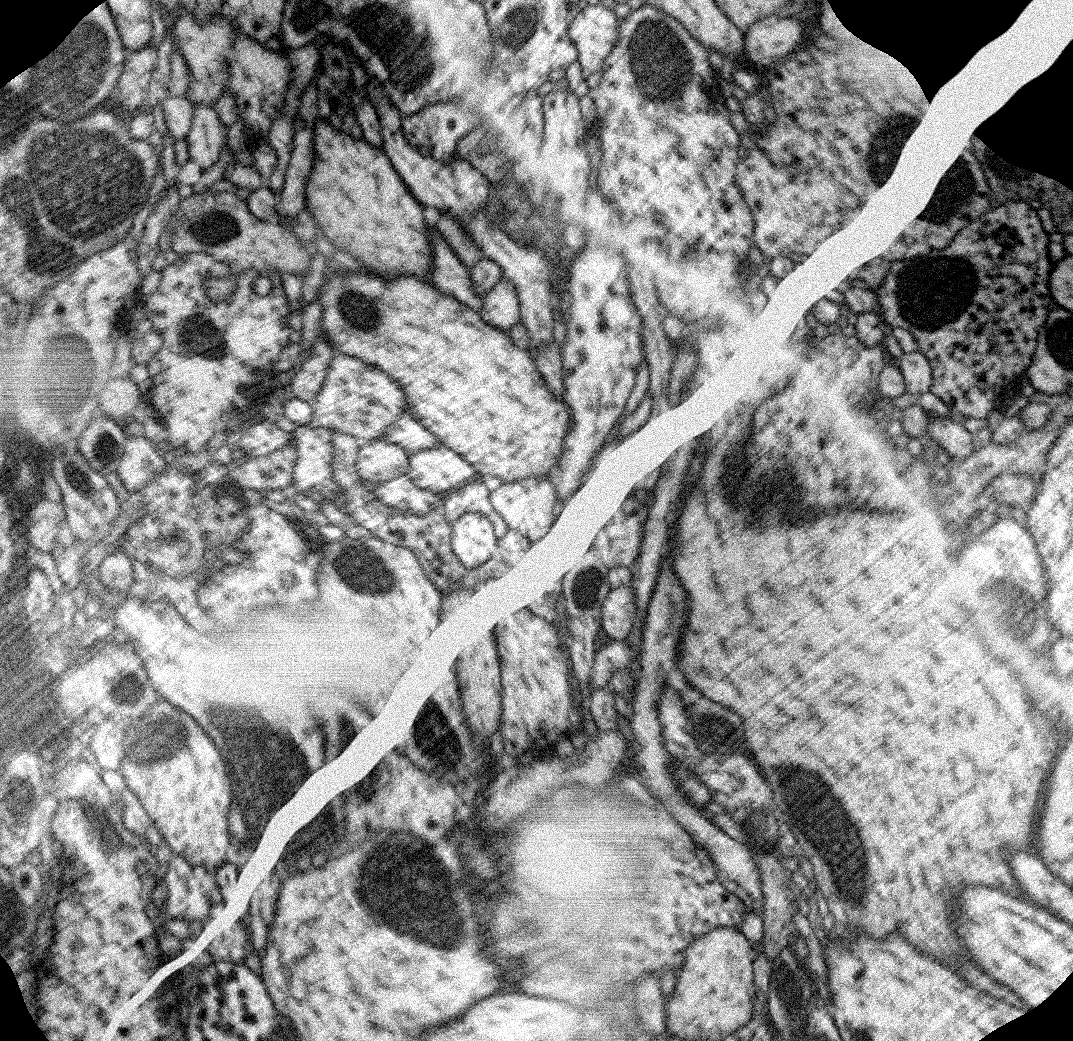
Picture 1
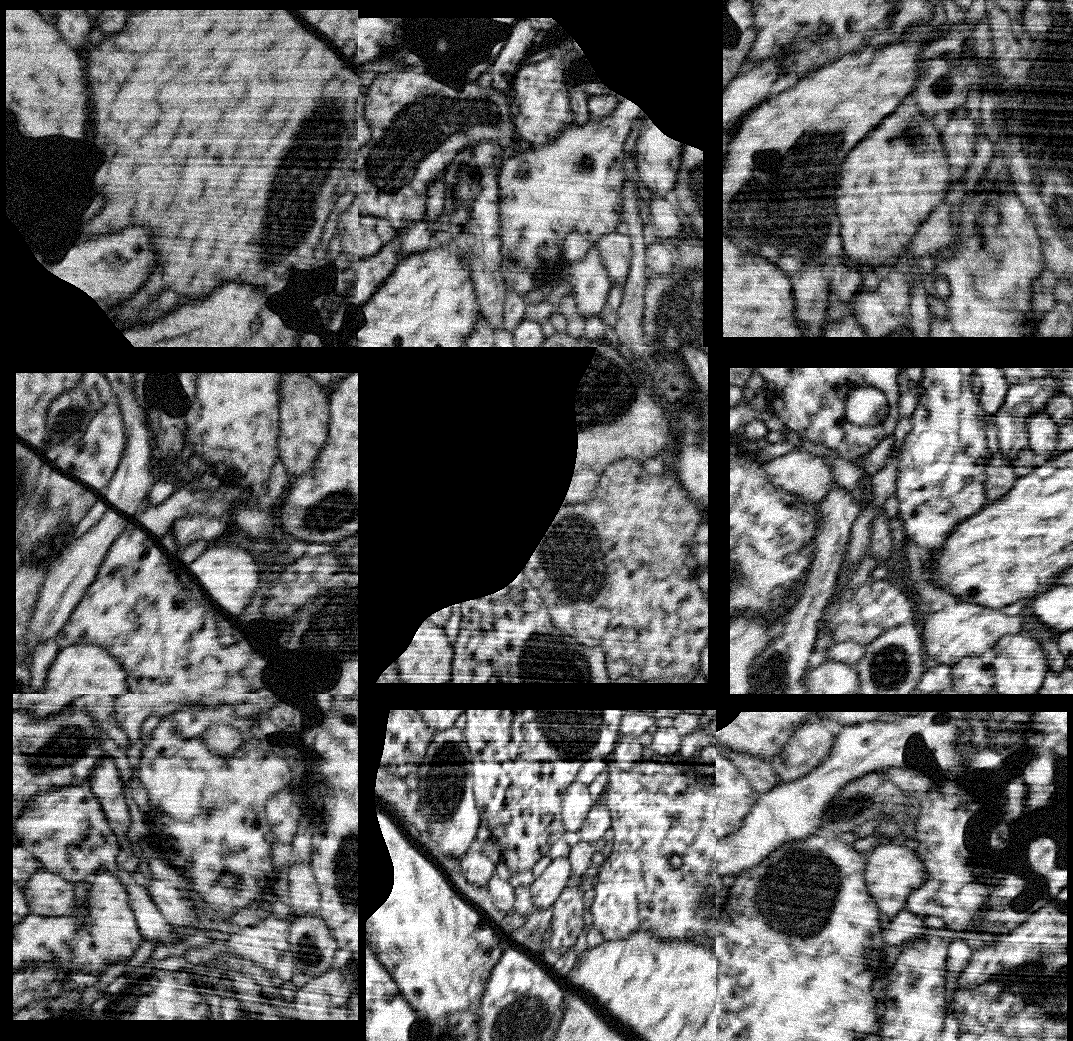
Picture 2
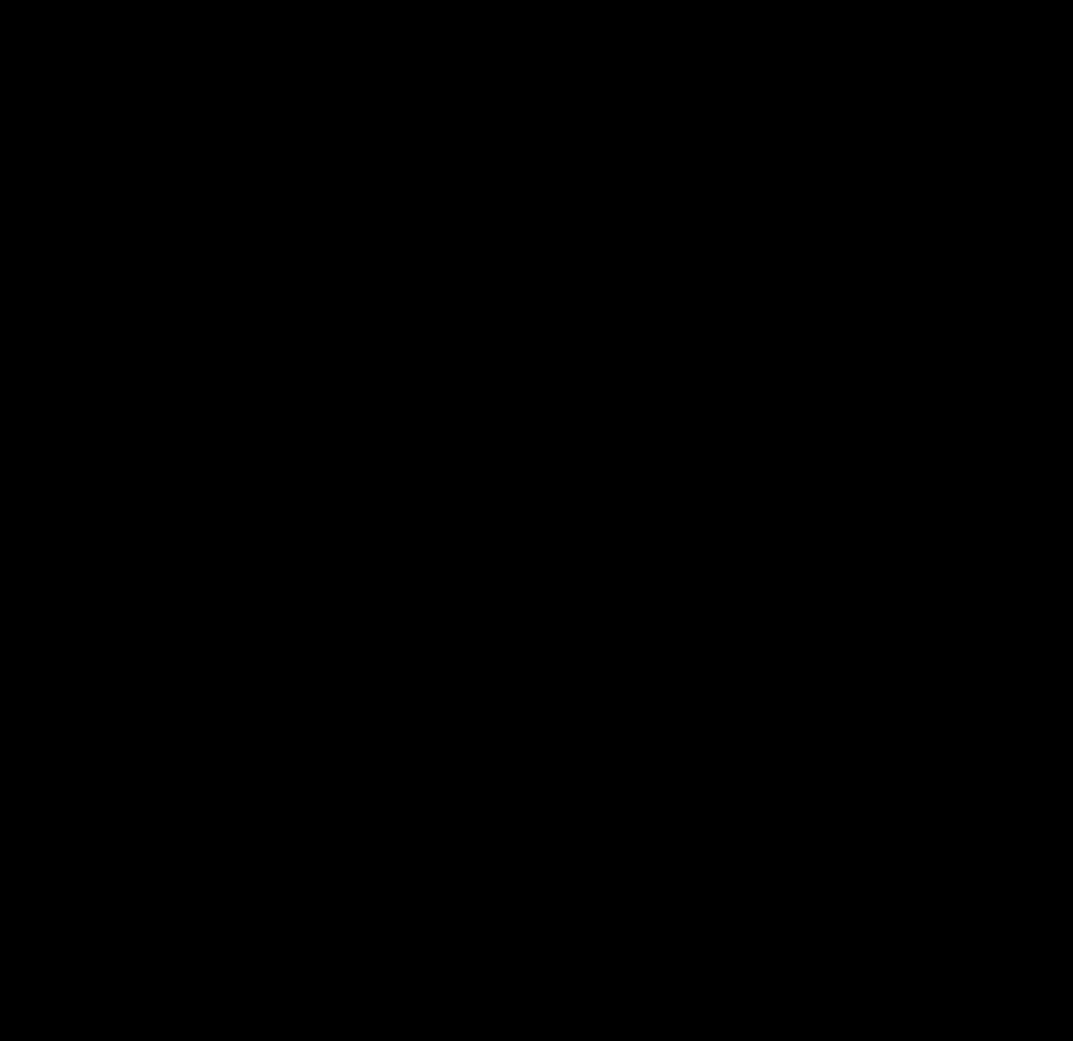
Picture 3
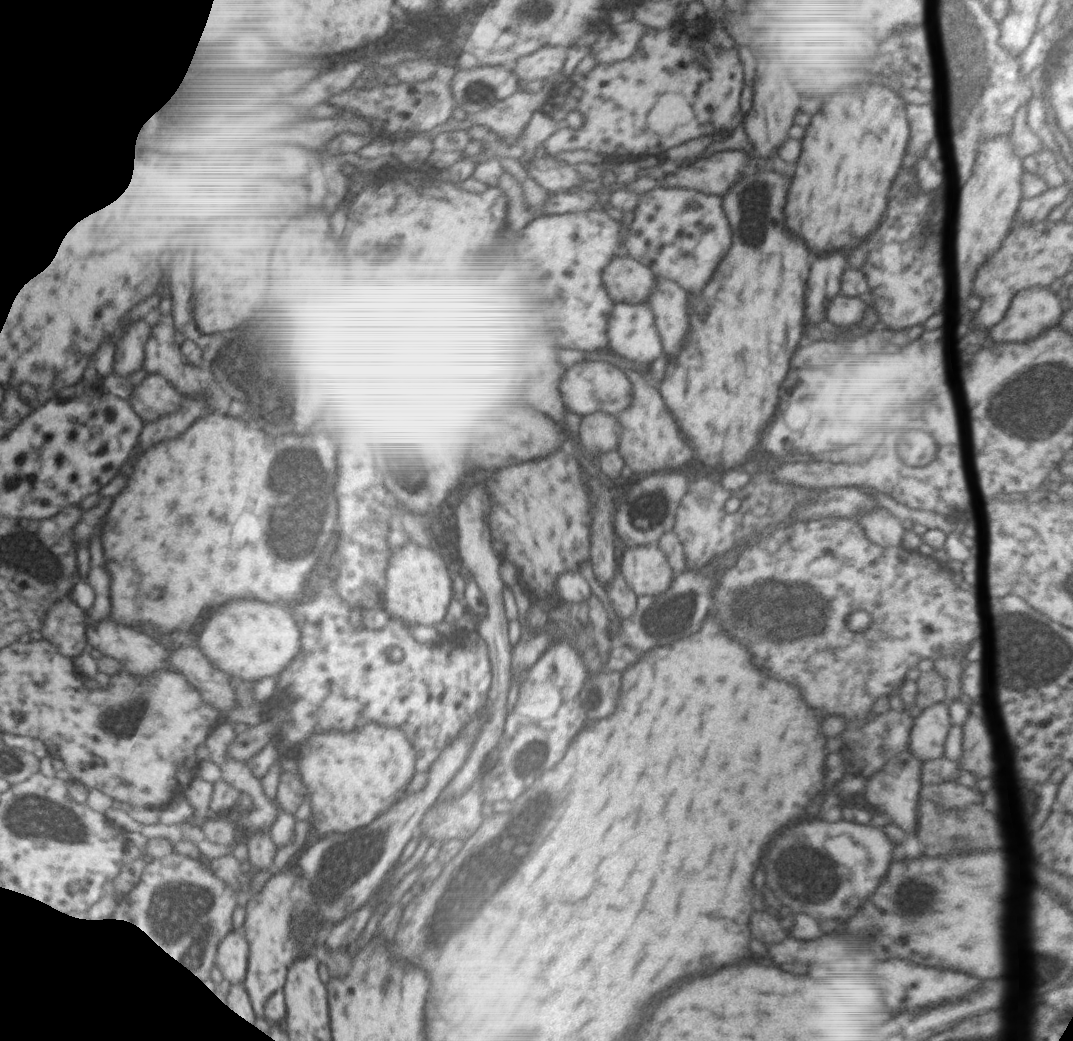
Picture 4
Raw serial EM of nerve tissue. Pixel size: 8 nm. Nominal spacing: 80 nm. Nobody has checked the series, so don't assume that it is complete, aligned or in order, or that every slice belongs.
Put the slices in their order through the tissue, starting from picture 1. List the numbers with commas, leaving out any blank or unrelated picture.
1, 2, 4

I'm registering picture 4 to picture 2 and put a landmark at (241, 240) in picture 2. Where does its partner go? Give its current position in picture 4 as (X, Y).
(471, 935)

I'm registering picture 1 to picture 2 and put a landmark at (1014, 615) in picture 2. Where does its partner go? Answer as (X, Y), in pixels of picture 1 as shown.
(493, 488)

